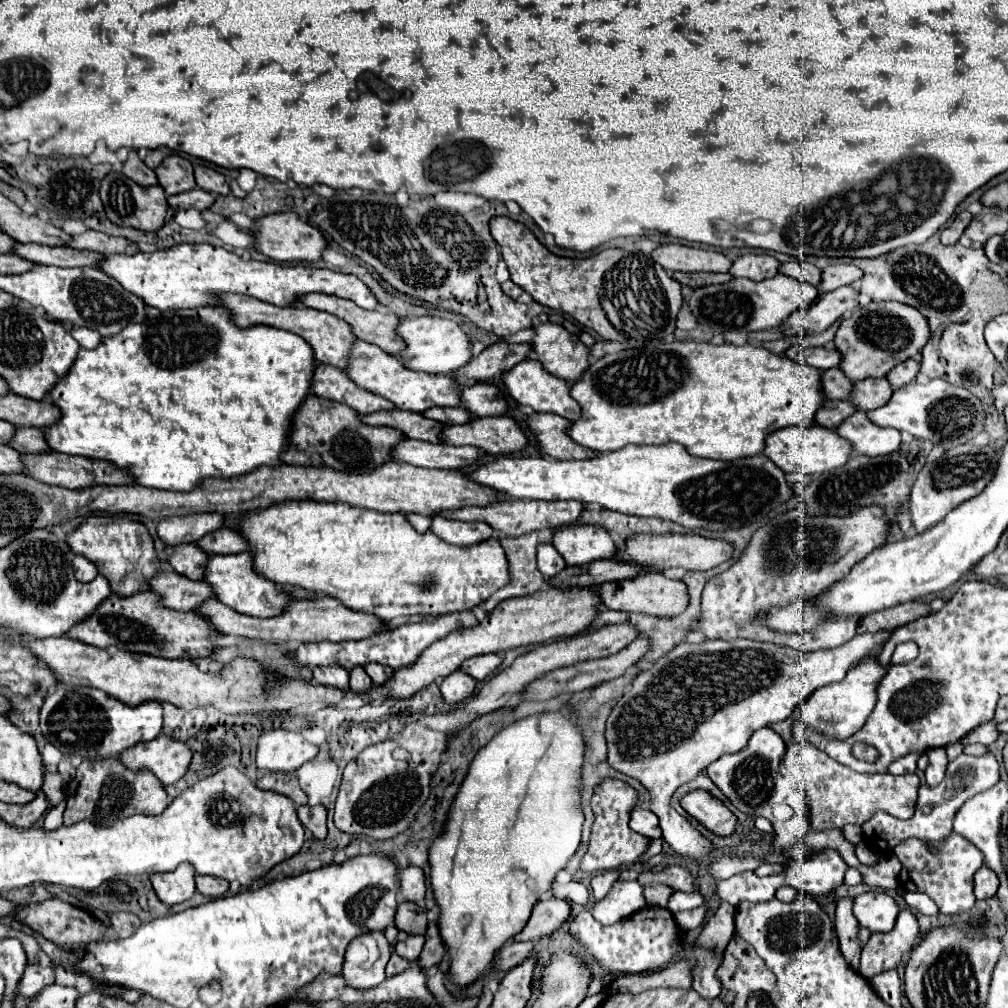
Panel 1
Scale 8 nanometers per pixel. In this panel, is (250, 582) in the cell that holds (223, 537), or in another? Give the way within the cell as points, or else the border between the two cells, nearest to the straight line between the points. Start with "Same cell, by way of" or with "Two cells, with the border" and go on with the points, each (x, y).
Two cells, with the border (209, 556), (239, 554), (240, 552), (248, 551)

